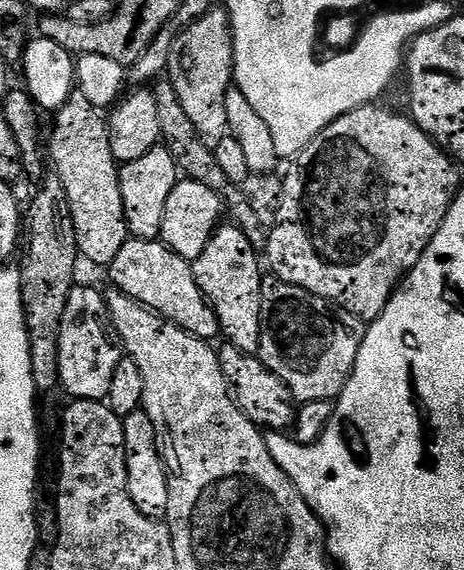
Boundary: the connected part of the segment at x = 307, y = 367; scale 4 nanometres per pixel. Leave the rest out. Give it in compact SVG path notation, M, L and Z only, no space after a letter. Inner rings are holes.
M274 276L264 277L259 359L263 361L265 368L277 372L277 376L285 380L289 392L293 392L296 403L338 399L349 376L355 370L357 352L361 352L364 333L363 319L353 316L348 310L331 305L321 296L313 296L313 292L305 292L305 288L297 288Z

